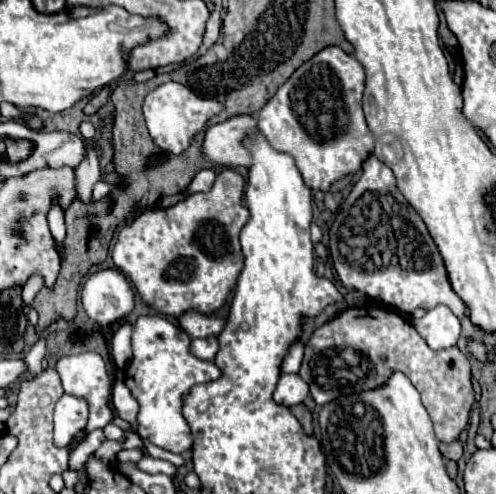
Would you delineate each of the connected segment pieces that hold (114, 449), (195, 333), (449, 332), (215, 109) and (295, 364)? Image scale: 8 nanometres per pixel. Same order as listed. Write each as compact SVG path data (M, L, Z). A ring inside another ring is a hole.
M104 440L102 446L96 450L96 454L106 462L106 464L112 464L112 460L116 460L116 454L120 452L122 446L118 446L118 442L110 442L110 440Z
M186 312L184 316L180 316L180 326L186 334L190 334L192 338L210 338L210 336L218 336L224 328L226 320L224 318L216 318L216 316L204 316L198 312Z
M436 306L428 310L420 320L412 320L412 326L432 350L452 348L460 336L460 320L448 306Z
M166 82L162 86L158 86L156 90L152 90L142 104L144 110L144 120L146 120L146 128L152 136L152 140L170 154L182 154L188 146L190 140L196 132L200 132L206 122L216 116L222 110L222 104L218 104L216 100L210 98L200 98L196 96L190 88L178 84L178 82Z
M294 342L290 346L290 350L288 350L288 354L282 360L280 372L282 374L296 374L300 370L300 364L302 364L302 354L304 354L304 344L302 342Z

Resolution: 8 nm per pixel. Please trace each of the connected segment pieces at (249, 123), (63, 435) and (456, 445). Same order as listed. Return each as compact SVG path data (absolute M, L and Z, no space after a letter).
M234 116L226 122L210 126L202 142L204 158L224 168L248 168L250 152L242 146L242 138L254 130L256 120L252 116Z
M64 394L54 406L54 444L64 448L84 430L88 422L88 404L84 398Z
M454 440L450 444L440 443L440 451L448 460L460 460L462 458L462 442Z

